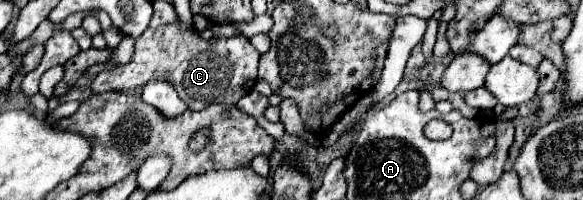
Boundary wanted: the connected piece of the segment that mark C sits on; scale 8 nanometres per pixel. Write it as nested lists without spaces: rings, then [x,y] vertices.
[[[183,21],[173,25],[161,25],[157,29],[147,29],[137,37],[135,53],[129,63],[117,65],[107,73],[99,73],[91,83],[93,93],[105,91],[139,91],[155,77],[167,77],[177,87],[179,97],[187,103],[191,111],[201,111],[213,103],[237,103],[247,95],[257,83],[257,63],[259,53],[241,35],[229,39],[201,39],[199,33],[185,25]]]

